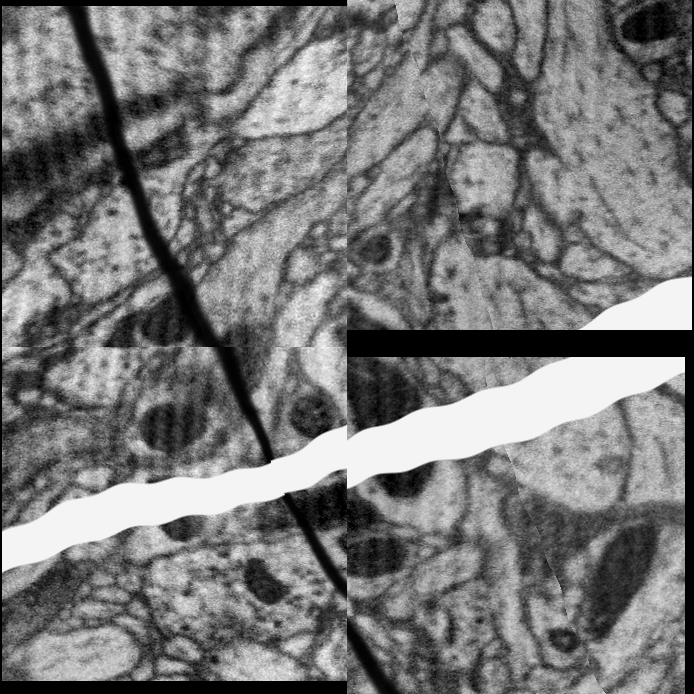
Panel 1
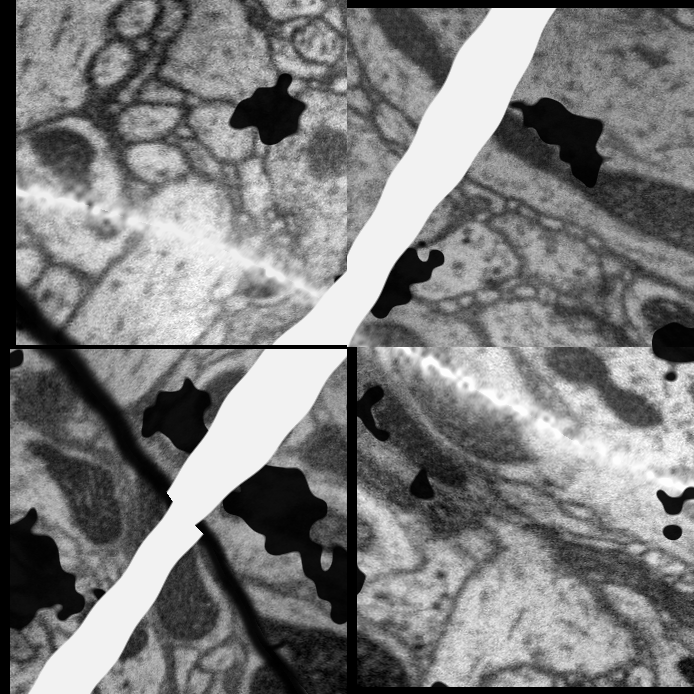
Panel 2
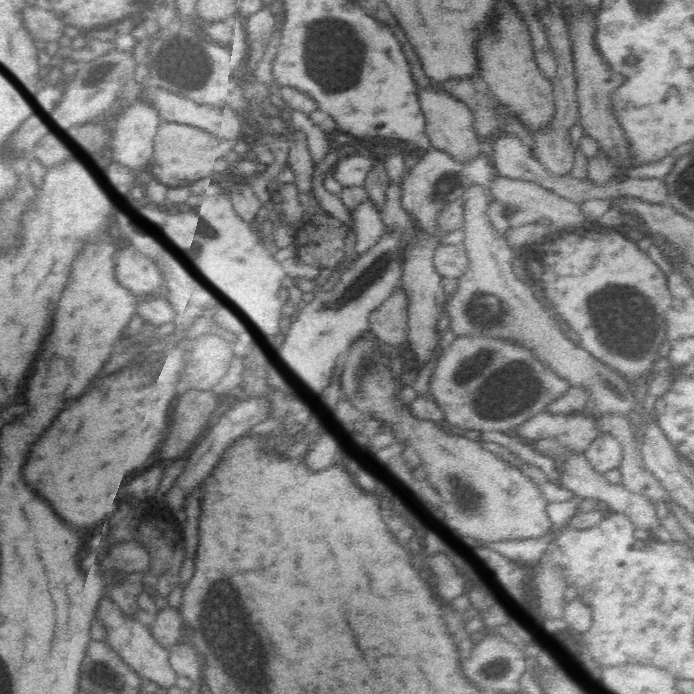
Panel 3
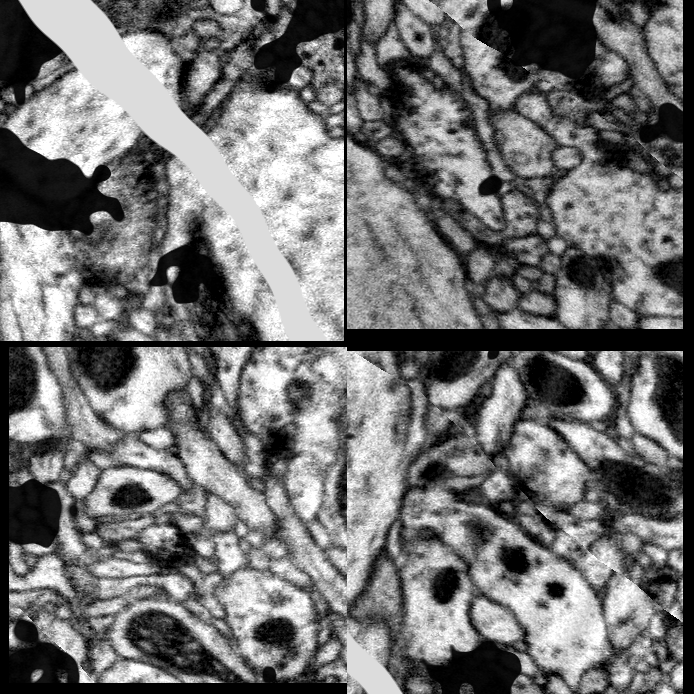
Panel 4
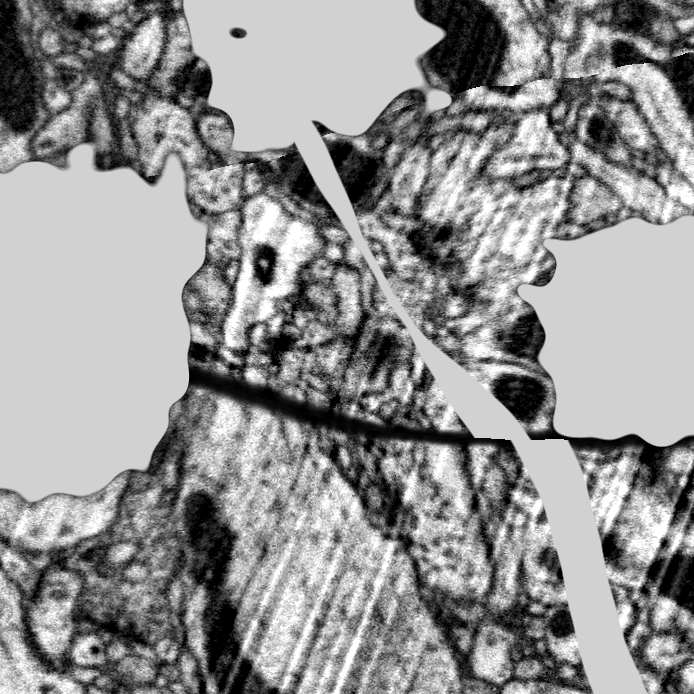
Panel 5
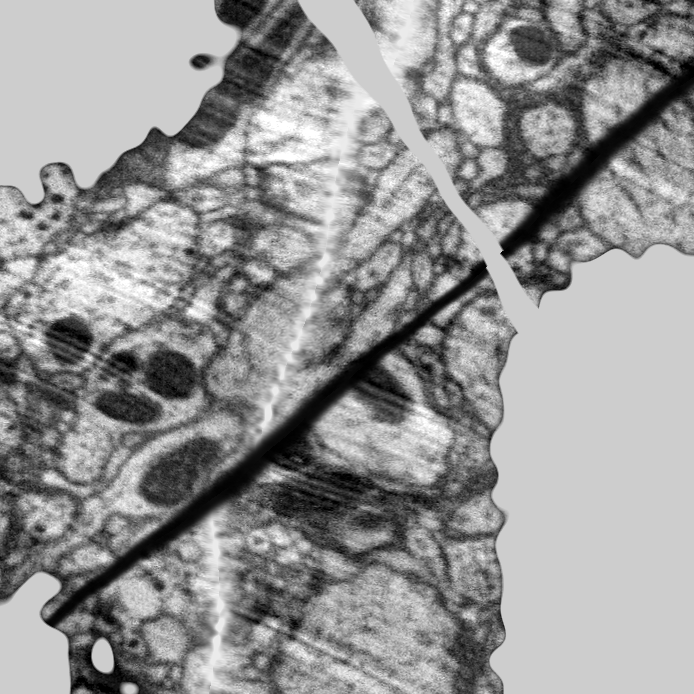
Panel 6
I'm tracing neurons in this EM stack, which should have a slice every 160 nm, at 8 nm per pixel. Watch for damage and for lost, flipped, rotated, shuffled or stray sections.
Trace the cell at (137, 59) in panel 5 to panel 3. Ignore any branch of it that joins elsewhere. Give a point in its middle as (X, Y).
(133, 140)

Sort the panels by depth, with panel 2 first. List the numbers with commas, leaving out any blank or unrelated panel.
2, 1, 6, 3, 4, 5

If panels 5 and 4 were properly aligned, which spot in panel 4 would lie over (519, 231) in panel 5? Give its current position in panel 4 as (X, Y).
(161, 542)

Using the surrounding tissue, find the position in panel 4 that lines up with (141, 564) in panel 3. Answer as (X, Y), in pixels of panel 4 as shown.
(114, 251)

